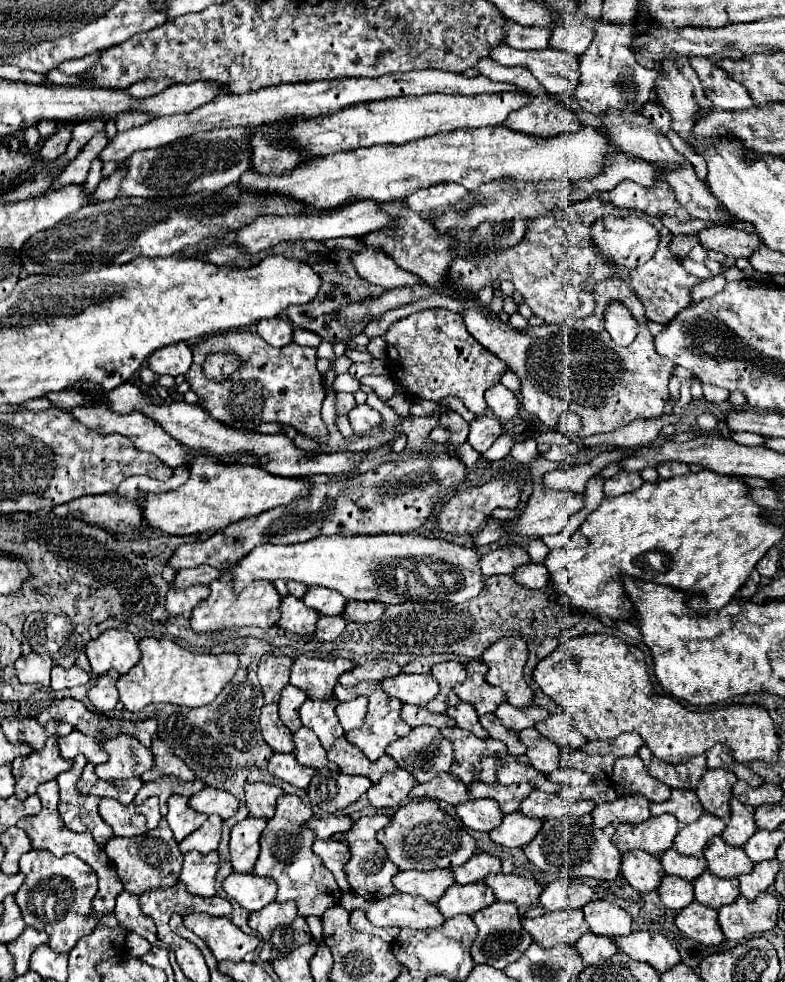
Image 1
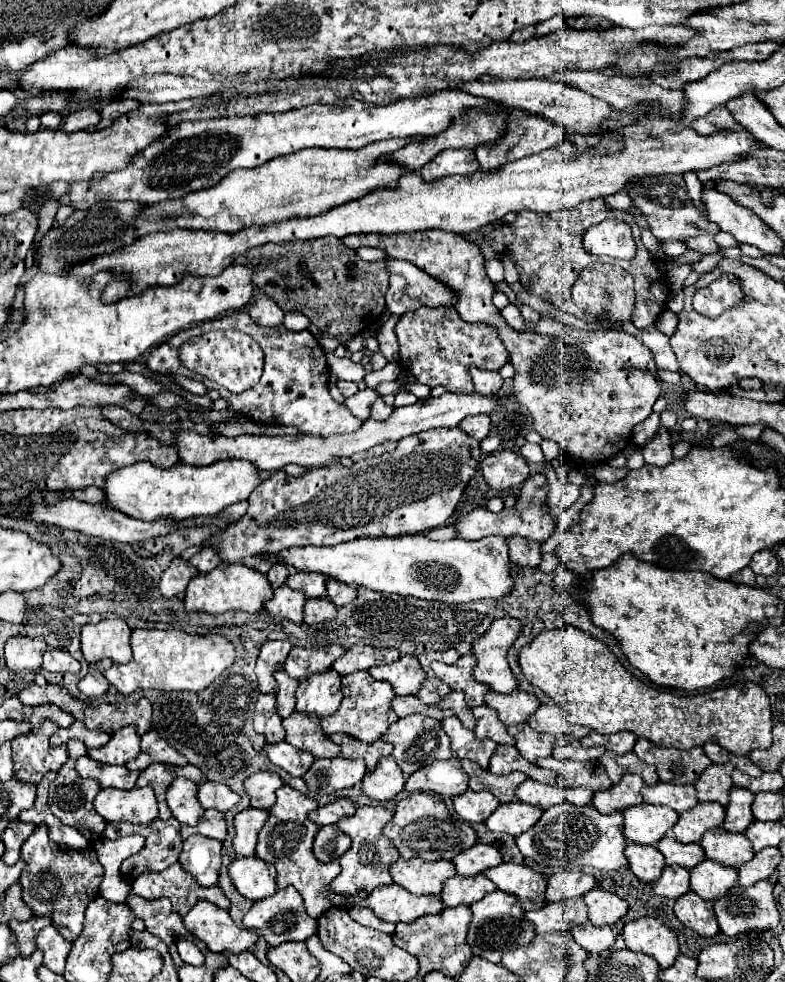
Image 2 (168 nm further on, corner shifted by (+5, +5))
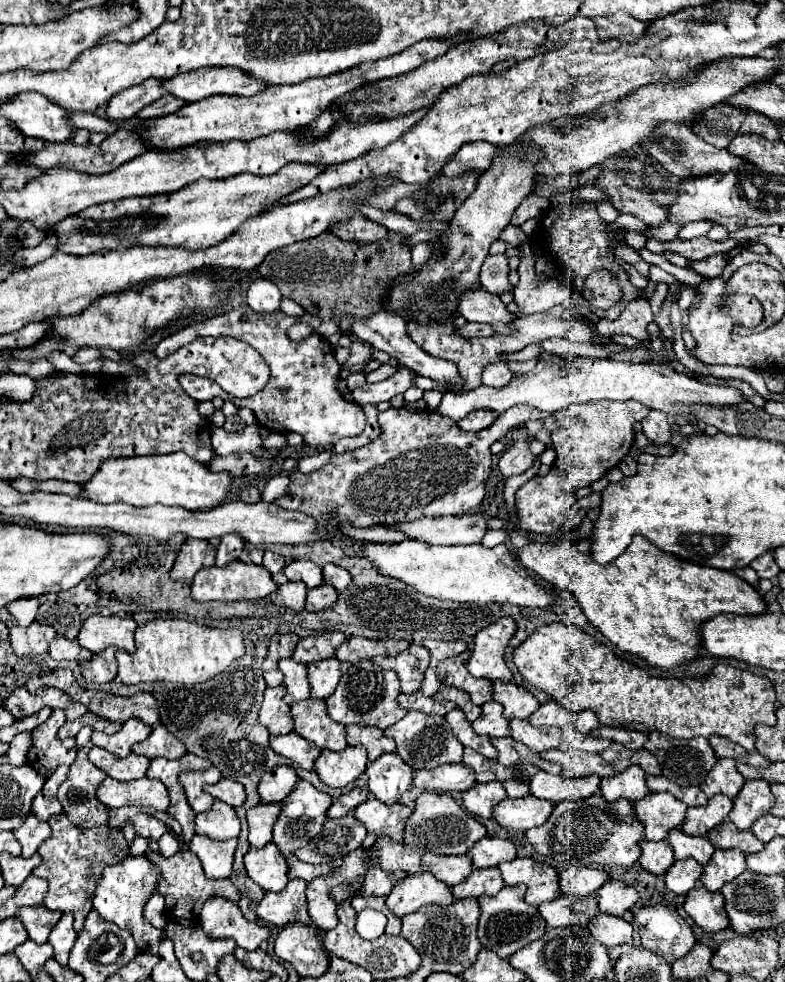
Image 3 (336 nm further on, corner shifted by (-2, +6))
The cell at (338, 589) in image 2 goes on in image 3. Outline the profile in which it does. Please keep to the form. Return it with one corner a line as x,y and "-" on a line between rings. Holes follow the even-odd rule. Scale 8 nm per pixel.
328,563
328,565
324,565
322,571
324,571
324,583
332,585
336,591
344,591
352,583
352,575
340,565

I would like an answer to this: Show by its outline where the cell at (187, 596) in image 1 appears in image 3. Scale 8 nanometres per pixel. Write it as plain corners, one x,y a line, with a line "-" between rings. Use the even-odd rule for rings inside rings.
186,539
186,543
180,547
180,553
176,557
176,563
172,567
172,579
184,579
192,581
192,577
204,569
214,565
216,547
210,545
204,539

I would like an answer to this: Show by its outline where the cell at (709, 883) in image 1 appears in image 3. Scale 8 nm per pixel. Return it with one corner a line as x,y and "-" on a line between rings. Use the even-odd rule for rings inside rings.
716,849
710,863
704,867
700,881
706,889
720,891
724,883
736,879
744,871
746,871
746,855
742,851

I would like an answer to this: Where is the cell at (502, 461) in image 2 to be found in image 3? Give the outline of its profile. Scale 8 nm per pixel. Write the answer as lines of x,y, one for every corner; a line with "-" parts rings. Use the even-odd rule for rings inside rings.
514,429
514,445
502,453
500,461
498,461
498,469
504,477
512,477
518,473
524,473
532,467
534,463
534,455
530,453
528,445
526,445
526,429

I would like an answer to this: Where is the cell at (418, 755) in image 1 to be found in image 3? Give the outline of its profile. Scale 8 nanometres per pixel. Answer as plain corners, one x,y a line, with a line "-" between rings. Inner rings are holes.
408,711
408,715
404,719
400,719
396,725
388,727
384,731
384,735
392,737
396,741
396,747
398,747
396,753
402,757
402,761
412,771
434,769
434,767
444,765
444,763
460,763
462,755
464,755
462,743
454,737
454,733
450,731
446,719
438,717
438,715
428,715
428,713
420,713
420,711

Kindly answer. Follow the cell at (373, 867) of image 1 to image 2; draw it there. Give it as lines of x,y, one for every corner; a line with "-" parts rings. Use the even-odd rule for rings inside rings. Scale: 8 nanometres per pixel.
359,806
353,816
345,816
343,820
337,822
337,826
351,836
353,844
351,848
339,858
341,864
341,874
329,884
331,896
331,906
345,906
345,900
349,896
359,896
367,898
375,888
393,884
393,878
389,874
391,864
399,858
397,848
393,842
383,834
383,826
393,818
393,810
387,810
383,806

